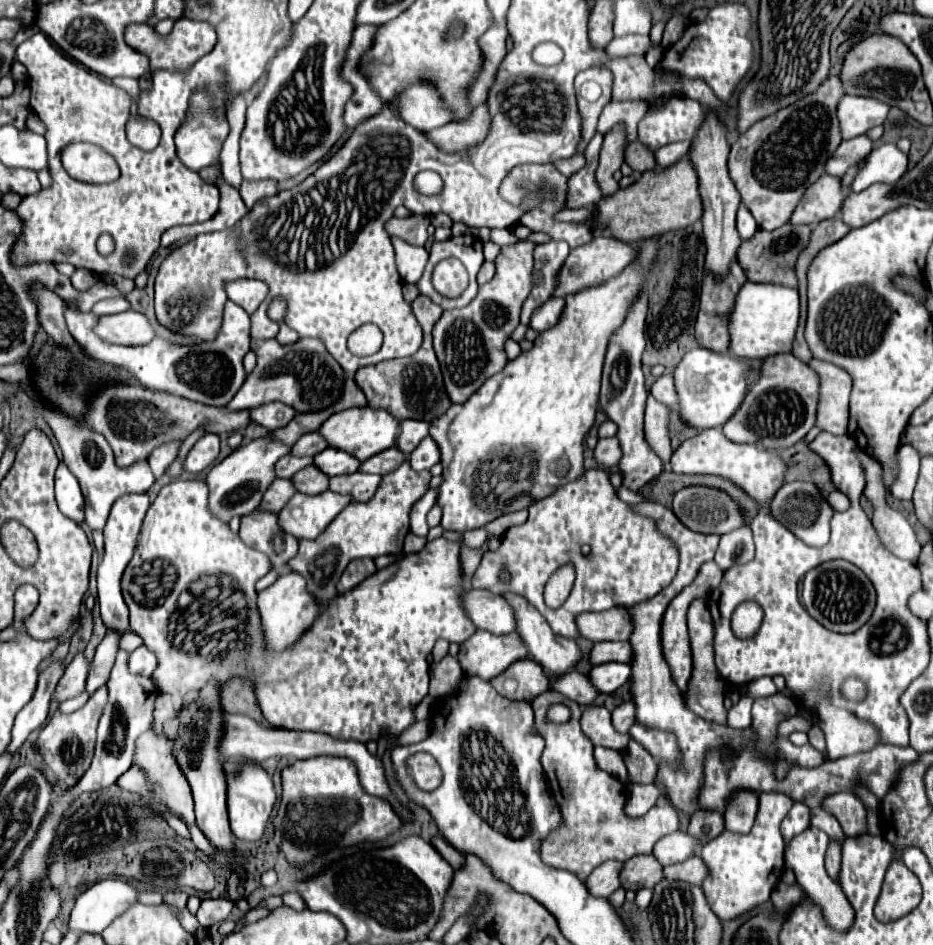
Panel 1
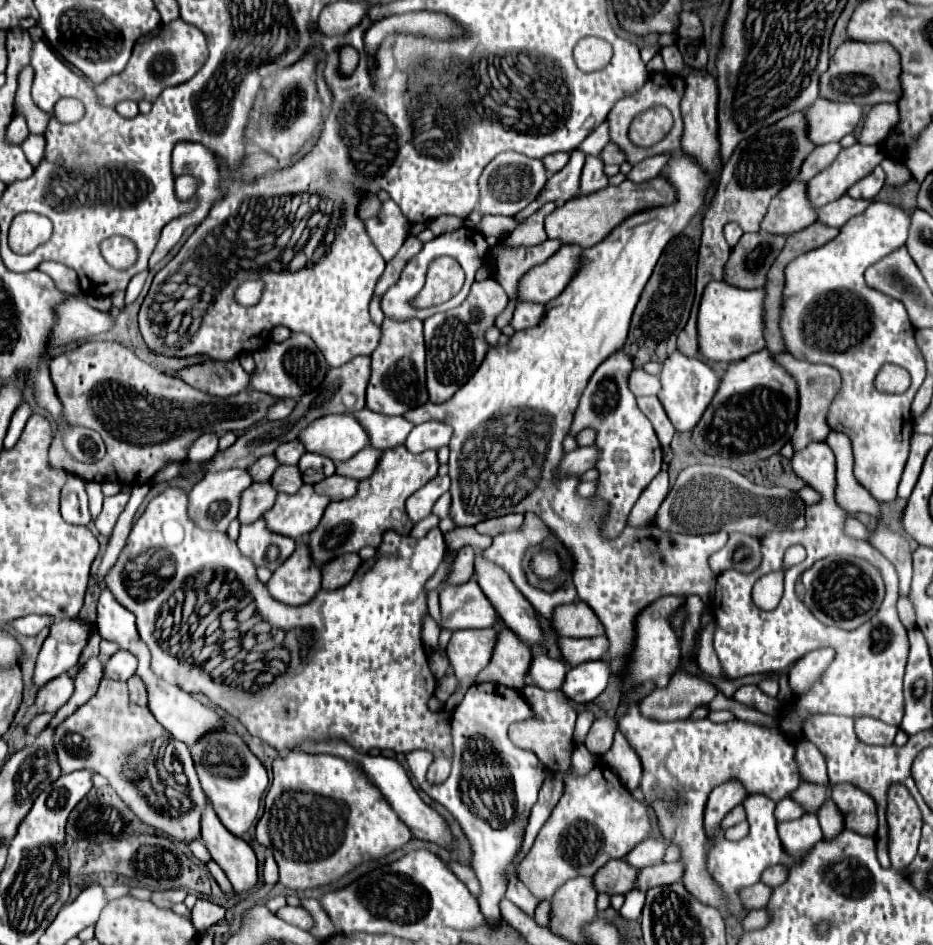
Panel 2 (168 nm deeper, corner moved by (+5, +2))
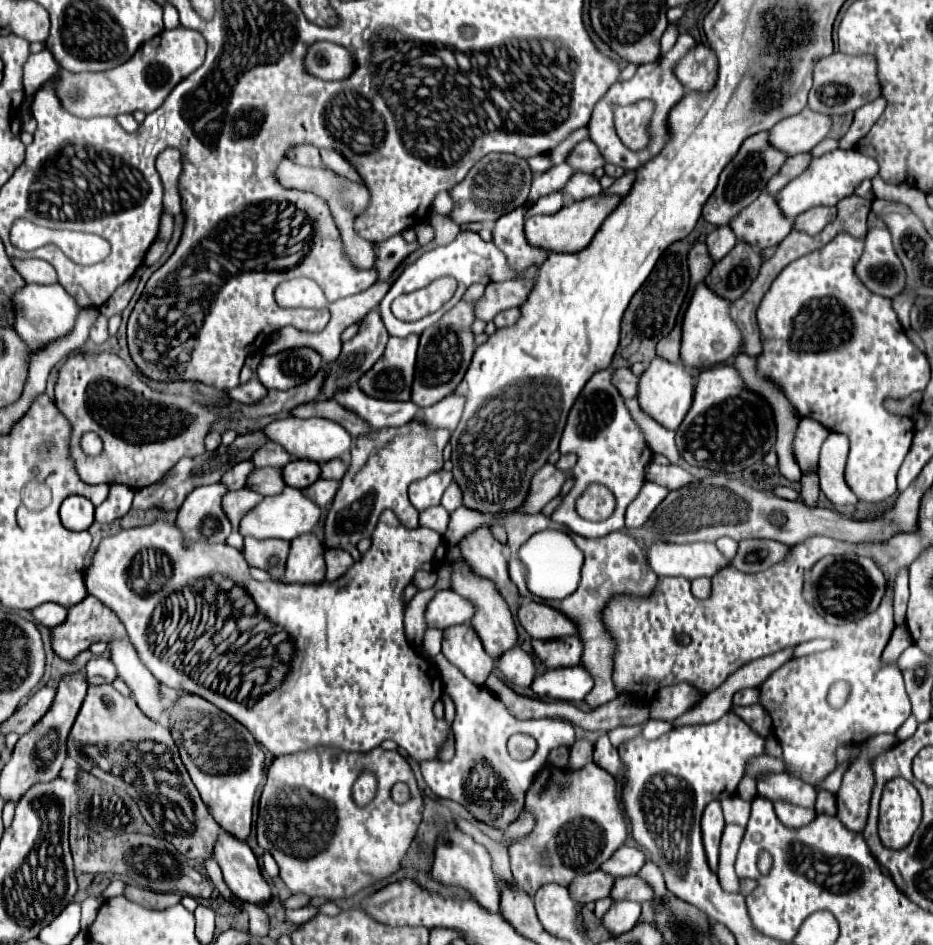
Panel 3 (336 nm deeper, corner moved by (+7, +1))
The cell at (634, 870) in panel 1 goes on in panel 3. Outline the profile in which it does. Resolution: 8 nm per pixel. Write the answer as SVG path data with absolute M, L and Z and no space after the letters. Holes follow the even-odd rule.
M597 870L591 874L581 874L577 876L571 884L569 884L569 894L573 896L573 900L577 904L587 904L587 902L597 902L601 898L607 898L611 888L613 888L613 880L609 874Z

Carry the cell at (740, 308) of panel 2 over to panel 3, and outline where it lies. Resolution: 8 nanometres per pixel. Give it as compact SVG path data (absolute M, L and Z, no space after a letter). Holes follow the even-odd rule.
M699 284L691 296L691 302L683 316L681 326L681 364L687 368L711 368L723 364L727 358L741 352L741 334L729 316L727 300L721 300L715 292L709 292L705 284Z

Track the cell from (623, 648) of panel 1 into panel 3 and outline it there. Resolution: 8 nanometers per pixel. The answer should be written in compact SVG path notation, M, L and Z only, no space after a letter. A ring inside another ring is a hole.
M565 636L557 640L533 640L531 642L535 656L547 668L565 668L577 666L581 662L581 640L577 636Z

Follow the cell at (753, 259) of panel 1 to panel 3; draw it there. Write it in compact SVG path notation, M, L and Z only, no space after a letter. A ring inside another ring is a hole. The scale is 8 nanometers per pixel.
M737 242L735 248L723 260L715 262L715 266L705 278L705 284L723 300L733 302L743 296L743 292L759 274L759 268L759 252L745 242Z

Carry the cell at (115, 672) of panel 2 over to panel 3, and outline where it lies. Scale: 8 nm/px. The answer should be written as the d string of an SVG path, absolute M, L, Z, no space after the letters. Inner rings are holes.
M97 656L85 664L85 678L91 686L111 684L117 678L117 668L109 658Z

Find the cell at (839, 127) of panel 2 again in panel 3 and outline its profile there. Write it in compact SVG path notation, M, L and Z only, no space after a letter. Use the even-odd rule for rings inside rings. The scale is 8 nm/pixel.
M805 108L799 114L777 122L769 130L769 144L785 152L787 156L795 156L801 152L809 152L813 146L817 146L827 136L829 128L829 116Z

